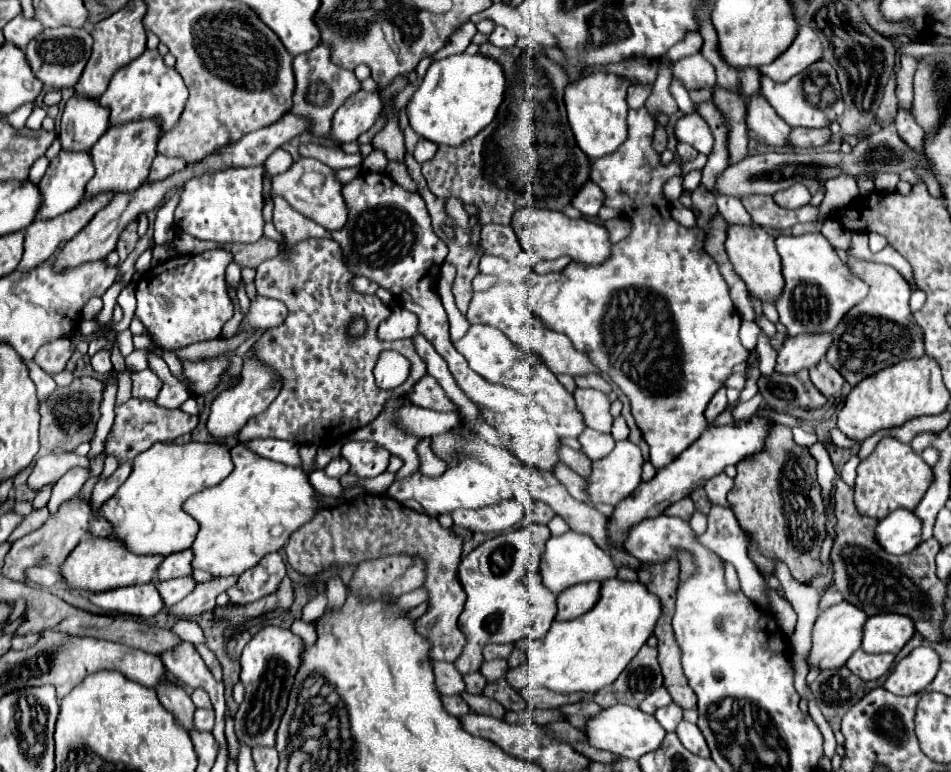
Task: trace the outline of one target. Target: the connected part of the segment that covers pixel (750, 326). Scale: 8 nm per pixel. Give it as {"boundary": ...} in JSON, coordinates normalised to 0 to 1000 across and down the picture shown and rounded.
{"boundary":[[[780,417],[778,422],[778,440],[787,453],[795,451],[795,438],[797,438],[797,422],[793,417]]]}

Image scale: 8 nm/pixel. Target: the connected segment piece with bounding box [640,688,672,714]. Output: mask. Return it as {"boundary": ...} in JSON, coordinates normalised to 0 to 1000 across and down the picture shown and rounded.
{"boundary":[[[692,891],[690,896],[686,896],[686,899],[673,912],[673,920],[681,922],[681,925],[688,925],[692,917],[702,915],[705,909],[707,909],[707,904],[705,904],[705,899],[700,896],[700,891]]]}

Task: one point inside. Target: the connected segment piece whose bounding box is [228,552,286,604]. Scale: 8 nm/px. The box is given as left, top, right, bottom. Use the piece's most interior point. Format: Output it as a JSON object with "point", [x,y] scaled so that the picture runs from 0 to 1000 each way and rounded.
{"point":[277,751]}

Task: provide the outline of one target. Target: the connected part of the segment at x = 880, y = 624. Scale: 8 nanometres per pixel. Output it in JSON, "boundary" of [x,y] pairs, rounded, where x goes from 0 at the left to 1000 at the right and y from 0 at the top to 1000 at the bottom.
{"boundary":[[[925,795],[915,798],[909,808],[906,842],[913,847],[936,845],[944,847],[948,837],[959,826],[961,806],[948,795]]]}

